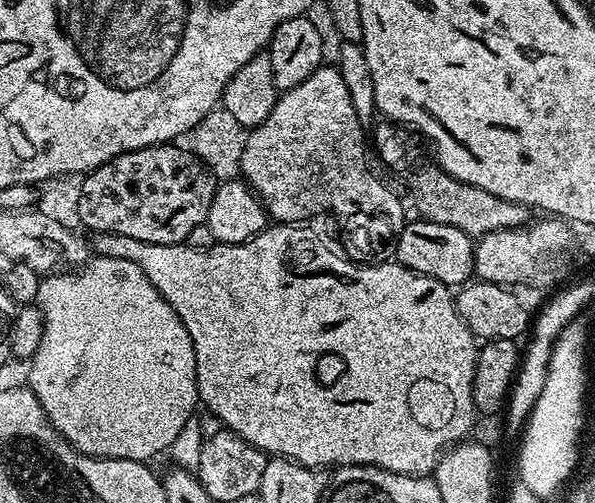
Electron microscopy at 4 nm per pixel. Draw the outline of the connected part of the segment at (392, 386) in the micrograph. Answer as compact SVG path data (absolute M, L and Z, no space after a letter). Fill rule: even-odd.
M280 223L268 226L266 231L254 235L244 243L216 243L209 249L193 249L186 242L157 245L137 241L117 233L108 235L99 233L94 236L93 247L99 255L133 261L143 270L145 277L161 293L161 297L177 313L193 341L195 360L197 361L197 389L199 403L207 406L222 426L237 433L257 449L268 456L291 459L306 467L316 469L338 469L341 467L380 467L402 475L426 475L434 472L446 448L466 440L471 426L477 420L475 402L473 401L473 377L475 376L475 356L477 340L471 330L461 321L455 308L455 295L452 288L433 277L425 277L416 271L410 271L397 261L375 263L372 267L358 267L347 259L342 259L335 251L330 251L319 240L317 232L311 225ZM322 355L340 355L343 358L344 383L331 383L322 387L315 380L315 362Z

